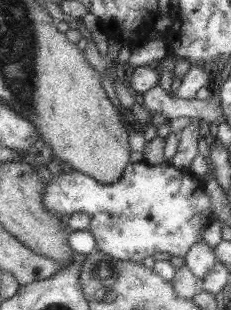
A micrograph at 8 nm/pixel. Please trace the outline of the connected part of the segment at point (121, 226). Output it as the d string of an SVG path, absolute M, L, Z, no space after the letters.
M143 161L126 165L116 183L97 183L91 176L74 170L72 173L61 173L53 176L45 184L42 200L50 215L58 219L62 215L86 213L89 217L87 231L95 241L95 251L114 260L142 262L155 253L168 253L170 256L184 258L194 243L205 243L201 234L212 222L212 211L208 196L204 192L202 181L190 171L177 170L168 163L149 165Z

